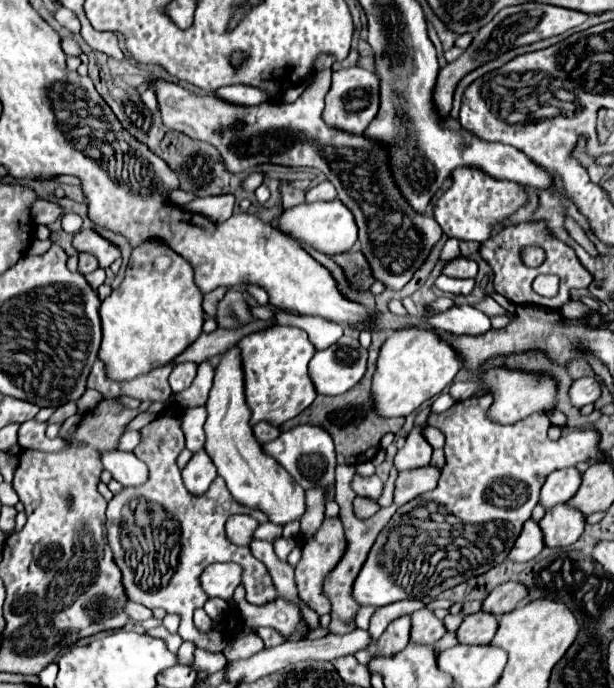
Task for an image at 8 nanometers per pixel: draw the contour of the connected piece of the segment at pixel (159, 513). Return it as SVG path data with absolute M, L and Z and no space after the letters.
M175 406L165 408L163 414L159 414L159 418L155 422L151 422L149 426L145 426L141 430L141 444L135 448L135 454L139 454L139 460L143 460L149 466L149 480L139 488L123 488L123 492L113 496L113 500L107 506L107 532L109 532L107 536L109 536L109 544L113 550L115 562L123 572L123 584L125 584L127 596L151 610L165 608L167 612L181 614L179 636L185 642L193 642L195 648L201 648L201 650L223 652L225 646L229 644L227 636L223 636L217 630L201 632L193 624L193 610L201 608L209 600L209 596L201 588L199 576L213 562L237 562L245 570L247 600L251 604L267 604L269 600L273 600L277 596L277 592L273 588L273 580L269 580L269 576L265 572L265 566L259 560L255 560L255 556L249 552L249 546L237 546L237 544L229 542L229 538L225 534L225 522L235 512L249 514L249 516L257 518L259 522L267 522L267 518L261 510L239 504L227 490L223 478L215 478L211 488L201 496L189 494L189 490L183 486L181 470L177 468L177 456L185 448L185 436L179 428L177 414L179 414L179 410Z

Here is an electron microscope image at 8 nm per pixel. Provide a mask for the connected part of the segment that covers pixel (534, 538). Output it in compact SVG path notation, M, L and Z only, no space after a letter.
M529 518L509 554L509 560L515 560L515 562L527 562L531 558L535 558L541 550L545 548L545 540L543 540L543 532L539 528L539 524Z

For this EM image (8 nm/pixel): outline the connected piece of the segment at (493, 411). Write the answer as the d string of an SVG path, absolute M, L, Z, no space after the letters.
M487 368L479 372L479 378L495 398L489 408L489 416L499 424L515 424L533 412L551 412L557 406L557 382L551 376L509 368Z

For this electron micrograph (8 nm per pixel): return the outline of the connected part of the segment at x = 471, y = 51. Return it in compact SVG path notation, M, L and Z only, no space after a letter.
M525 2L519 6L509 6L503 8L489 24L485 24L473 38L471 46L451 64L443 66L437 74L437 82L433 88L433 106L437 108L437 114L441 120L445 120L445 116L449 116L451 112L451 102L453 102L453 92L459 84L459 80L473 72L475 68L487 64L489 60L495 60L497 56L505 54L507 50L513 50L517 46L525 46L525 44L533 44L551 36L559 36L579 24L583 24L589 16L583 12L575 12L575 10L567 10L567 8L559 8L559 6L549 6L549 4L539 4L539 2Z

